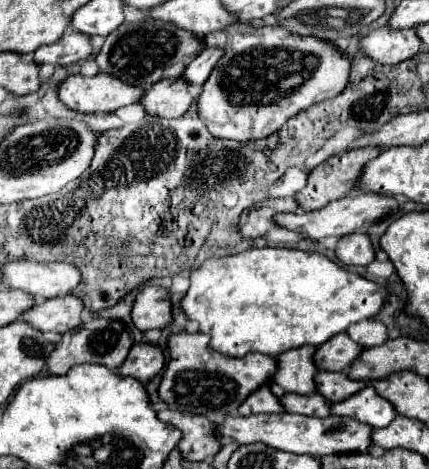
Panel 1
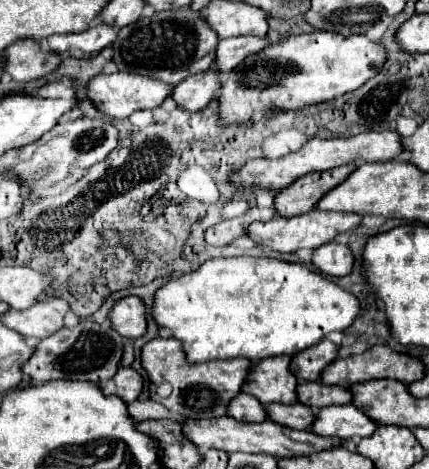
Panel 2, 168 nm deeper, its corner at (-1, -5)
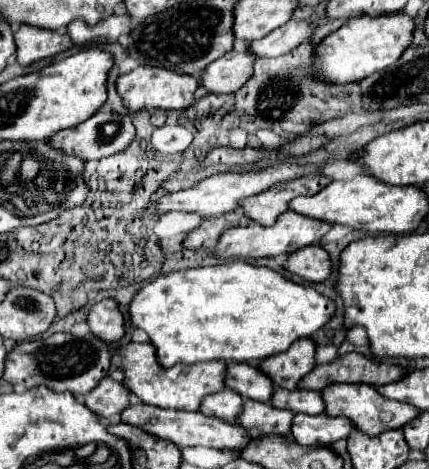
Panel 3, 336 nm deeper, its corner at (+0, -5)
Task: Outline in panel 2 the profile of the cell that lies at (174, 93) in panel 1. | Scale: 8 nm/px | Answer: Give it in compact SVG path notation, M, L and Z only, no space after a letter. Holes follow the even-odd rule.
M211 66L211 70L207 70L203 74L195 74L191 78L185 78L183 82L179 82L179 86L175 86L171 98L175 98L179 102L179 106L183 106L185 110L197 112L197 110L203 110L217 96L219 88L221 88L219 72L215 70L215 66Z

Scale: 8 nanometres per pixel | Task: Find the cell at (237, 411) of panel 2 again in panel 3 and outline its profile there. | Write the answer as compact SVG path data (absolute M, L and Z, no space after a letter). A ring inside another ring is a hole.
M226 388L218 394L206 396L200 410L206 416L216 416L226 422L236 422L238 414L242 412L242 398L238 394L234 394L234 390Z

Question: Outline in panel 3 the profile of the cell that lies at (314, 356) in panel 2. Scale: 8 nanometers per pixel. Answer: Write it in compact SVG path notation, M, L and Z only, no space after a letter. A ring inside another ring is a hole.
M310 338L294 342L286 352L266 358L260 368L274 380L276 386L294 390L298 382L316 366L316 344Z

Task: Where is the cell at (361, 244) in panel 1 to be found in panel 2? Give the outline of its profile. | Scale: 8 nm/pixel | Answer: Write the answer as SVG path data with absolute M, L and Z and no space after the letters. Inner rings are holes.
M323 244L313 252L313 264L321 274L329 276L347 276L353 268L353 254L345 244Z

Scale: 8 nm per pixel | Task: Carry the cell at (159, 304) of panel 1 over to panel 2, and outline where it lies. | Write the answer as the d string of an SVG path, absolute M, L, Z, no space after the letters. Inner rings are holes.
M137 296L121 298L109 312L111 328L123 338L139 338L145 334L145 306Z

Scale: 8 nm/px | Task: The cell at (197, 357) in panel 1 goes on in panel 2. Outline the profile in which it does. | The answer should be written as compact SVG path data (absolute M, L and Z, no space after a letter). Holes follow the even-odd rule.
M155 338L141 348L141 366L149 376L151 400L163 404L179 418L217 418L227 414L227 402L241 392L243 378L251 370L245 358L209 360L203 364L189 364L175 338Z

